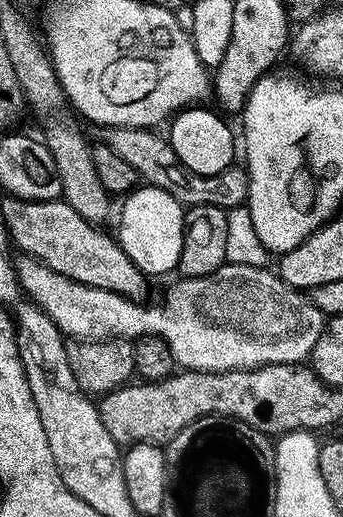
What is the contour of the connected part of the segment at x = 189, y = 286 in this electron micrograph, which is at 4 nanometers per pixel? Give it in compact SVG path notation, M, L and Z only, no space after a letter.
M22 257L17 260L16 270L18 273L18 284L21 285L26 298L30 299L50 320L55 323L63 336L71 339L129 339L131 341L142 338L143 335L155 335L160 337L168 345L168 349L172 353L175 364L179 368L187 371L239 371L244 368L263 367L264 364L288 364L305 362L313 351L316 341L319 340L320 333L326 324L325 314L312 304L307 294L295 287L290 287L283 282L280 275L269 268L246 266L244 264L236 264L226 262L220 269L216 269L216 273L208 273L204 277L192 277L184 279L175 278L175 283L166 291L162 303L146 303L147 301L135 301L128 299L116 292L108 292L100 288L92 288L88 285L78 284L68 277L61 276L60 273L54 272L48 265L41 263L40 260Z

